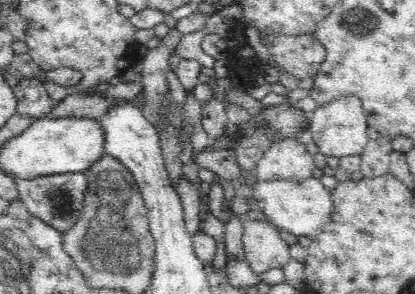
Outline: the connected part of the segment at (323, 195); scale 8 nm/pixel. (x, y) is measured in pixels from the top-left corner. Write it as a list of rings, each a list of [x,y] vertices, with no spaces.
[[[319,174],[303,180],[258,180],[255,182],[254,198],[257,200],[257,208],[263,211],[268,220],[279,229],[287,230],[299,237],[302,241],[308,241],[313,236],[323,232],[323,228],[331,222],[333,214],[333,199],[330,190],[319,180]]]

